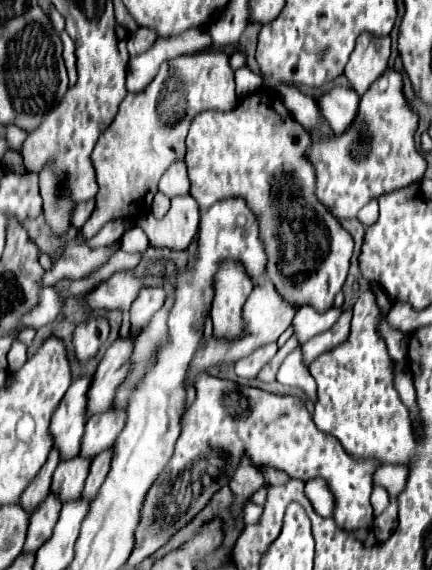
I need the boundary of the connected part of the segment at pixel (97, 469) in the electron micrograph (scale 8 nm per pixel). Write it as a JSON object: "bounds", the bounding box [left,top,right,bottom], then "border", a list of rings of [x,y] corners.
{"bounds":[82,446,114,498],"border":[[[110,446],[108,450],[100,452],[94,460],[92,460],[92,466],[90,466],[90,474],[86,478],[86,486],[84,486],[84,492],[82,492],[82,498],[96,498],[108,470],[110,470],[110,462],[112,462],[112,454],[114,454],[114,446]]]}

